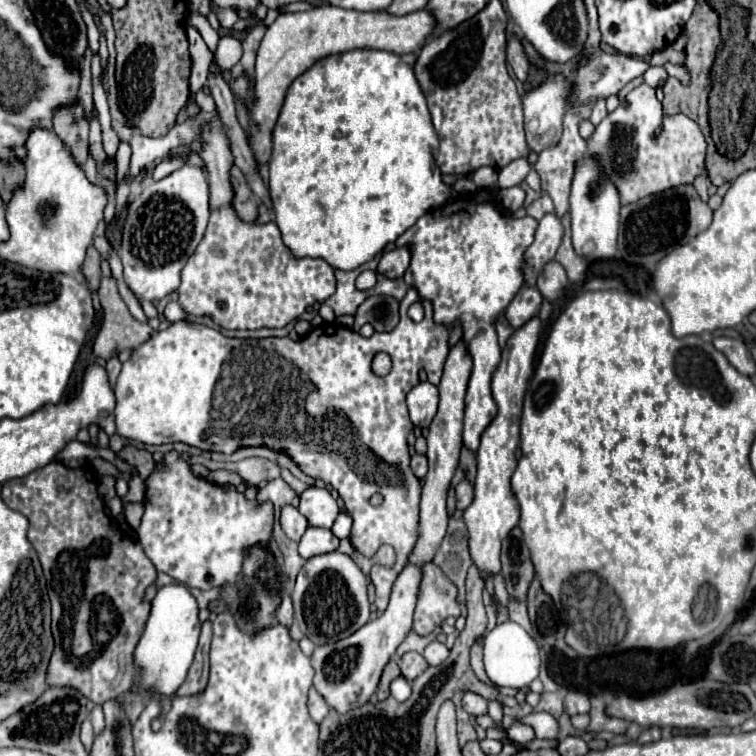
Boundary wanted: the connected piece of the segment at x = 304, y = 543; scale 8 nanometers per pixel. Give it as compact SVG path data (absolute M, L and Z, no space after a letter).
M309 526L299 542L299 554L305 560L313 556L335 552L337 548L339 548L339 538L331 530L315 528L315 526Z

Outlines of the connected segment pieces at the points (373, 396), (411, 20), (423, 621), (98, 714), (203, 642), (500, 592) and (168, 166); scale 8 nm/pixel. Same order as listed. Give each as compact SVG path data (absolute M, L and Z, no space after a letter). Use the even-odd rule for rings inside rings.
M409 288L401 300L401 322L391 332L375 332L371 338L363 338L351 328L335 322L323 322L321 326L309 330L309 334L299 342L291 338L227 338L219 330L203 324L189 324L187 320L173 322L169 328L155 332L147 342L135 348L129 360L123 364L115 386L117 434L141 444L159 446L183 442L221 454L233 454L245 446L269 446L273 450L287 452L305 474L331 484L333 490L337 490L337 494L343 498L345 510L353 518L351 544L357 552L373 558L381 544L395 548L395 564L391 568L375 564L369 574L375 586L375 606L381 612L387 608L391 586L417 540L421 482L409 468L407 434L413 430L413 424L407 414L405 396L419 384L419 370L436 376L434 384L438 386L445 358L449 354L451 328L435 324L433 304L429 300L423 300L425 318L421 322L413 322L407 316L409 306L417 300L419 294L415 288ZM379 352L391 356L393 366L387 376L377 376L371 370L371 362ZM375 492L381 492L385 498L381 506L369 504L369 498Z
M317 6L309 12L295 12L295 14L279 14L279 18L267 26L267 32L261 40L261 46L257 50L255 58L255 70L253 70L253 88L251 88L251 108L249 108L249 148L253 152L253 158L257 164L267 164L273 148L273 128L279 118L287 88L295 80L295 76L301 76L315 60L321 60L323 56L355 50L355 48L375 48L375 50L387 50L395 54L415 54L423 48L423 44L431 38L435 28L435 20L431 20L431 14L425 10L411 12L407 16L391 16L387 12L355 12L335 6Z
M429 566L421 582L419 602L415 608L415 624L413 630L417 634L429 634L437 624L441 624L447 616L459 616L457 604L457 588L439 572L439 568Z
M95 706L95 708L93 708L93 712L91 712L91 724L93 724L95 736L99 736L99 734L103 732L103 728L105 728L105 718L103 718L101 706Z
M205 622L201 628L201 638L197 646L197 654L193 666L189 670L187 680L179 688L179 696L195 696L207 688L209 682L209 644L211 644L211 622Z
M501 573L497 574L494 577L494 592L500 604L503 607L507 607L509 603L509 595L505 586L505 581L501 576Z
M178 159L164 160L155 166L152 176L155 181L161 180L183 165L184 162Z

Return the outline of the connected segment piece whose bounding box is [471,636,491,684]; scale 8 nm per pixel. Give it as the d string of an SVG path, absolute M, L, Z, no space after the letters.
M479 636L475 640L475 644L471 646L471 670L475 672L475 676L485 682L485 684L491 684L491 680L487 678L485 670L483 670L483 636Z

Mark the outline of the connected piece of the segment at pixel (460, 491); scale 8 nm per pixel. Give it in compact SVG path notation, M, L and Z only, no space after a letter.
M463 480L463 482L457 484L455 498L457 498L457 508L459 510L465 510L471 504L471 500L473 500L473 488L471 488L471 484L467 480Z

